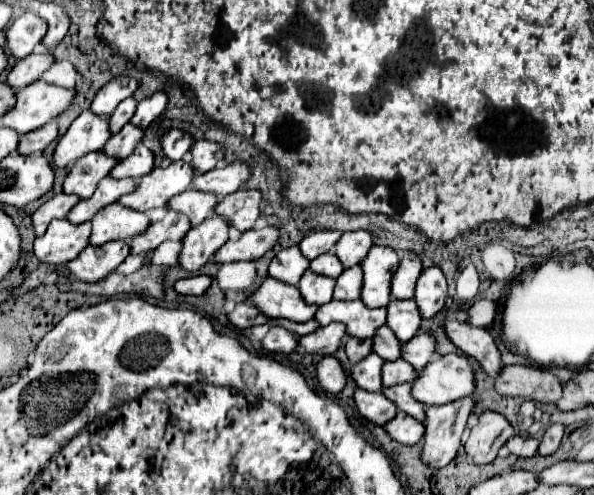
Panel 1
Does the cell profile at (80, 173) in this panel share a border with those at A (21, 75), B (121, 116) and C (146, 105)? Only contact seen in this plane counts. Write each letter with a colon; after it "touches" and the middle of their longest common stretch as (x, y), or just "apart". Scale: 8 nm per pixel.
A: apart
B: apart
C: apart

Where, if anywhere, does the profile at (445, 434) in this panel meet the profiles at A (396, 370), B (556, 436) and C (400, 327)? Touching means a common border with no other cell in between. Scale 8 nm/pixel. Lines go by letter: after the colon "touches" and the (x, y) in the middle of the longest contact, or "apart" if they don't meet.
A: apart
B: apart
C: apart

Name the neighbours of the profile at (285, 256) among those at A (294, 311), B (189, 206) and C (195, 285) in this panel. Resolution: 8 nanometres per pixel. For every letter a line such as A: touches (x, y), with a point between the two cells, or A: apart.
A: touches (281, 281)
B: apart
C: apart

